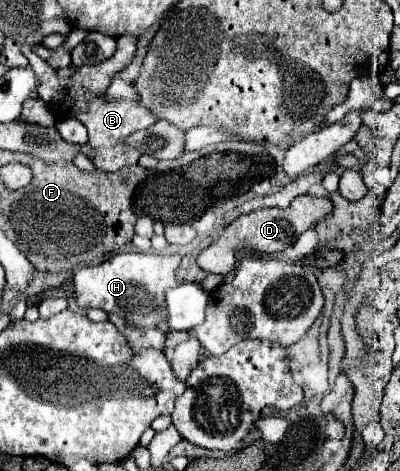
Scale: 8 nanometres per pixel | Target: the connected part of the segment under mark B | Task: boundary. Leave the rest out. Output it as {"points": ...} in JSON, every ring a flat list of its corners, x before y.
{"points":[[69,82,63,84,63,98,55,104,53,114,57,120,65,120,65,118,77,118,89,132,89,148,91,148,91,156,89,160,95,164,97,170,103,172,115,172,123,166,129,164,137,164,141,158,141,152,133,146,127,144,127,138,141,130,141,128,149,128,153,126,159,118,147,108,143,106,139,100,107,100,101,94,89,92,83,86,71,86]]}

